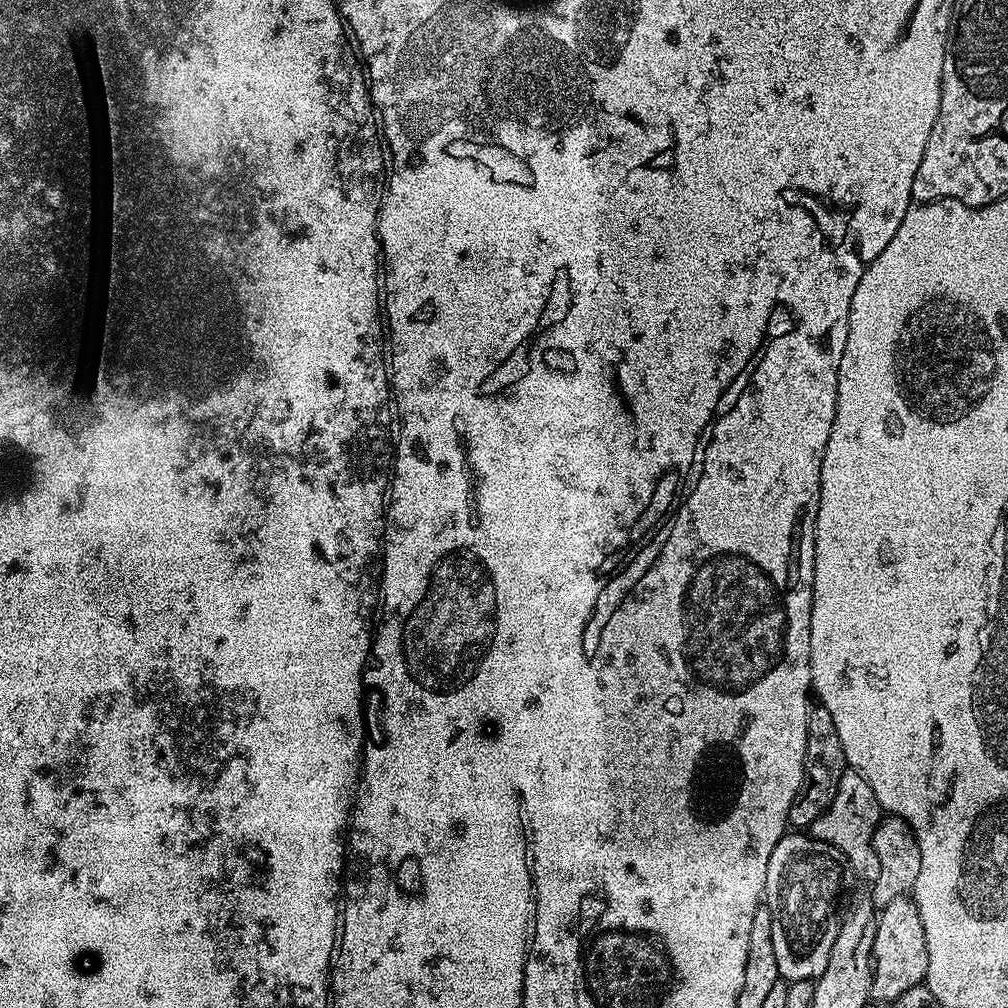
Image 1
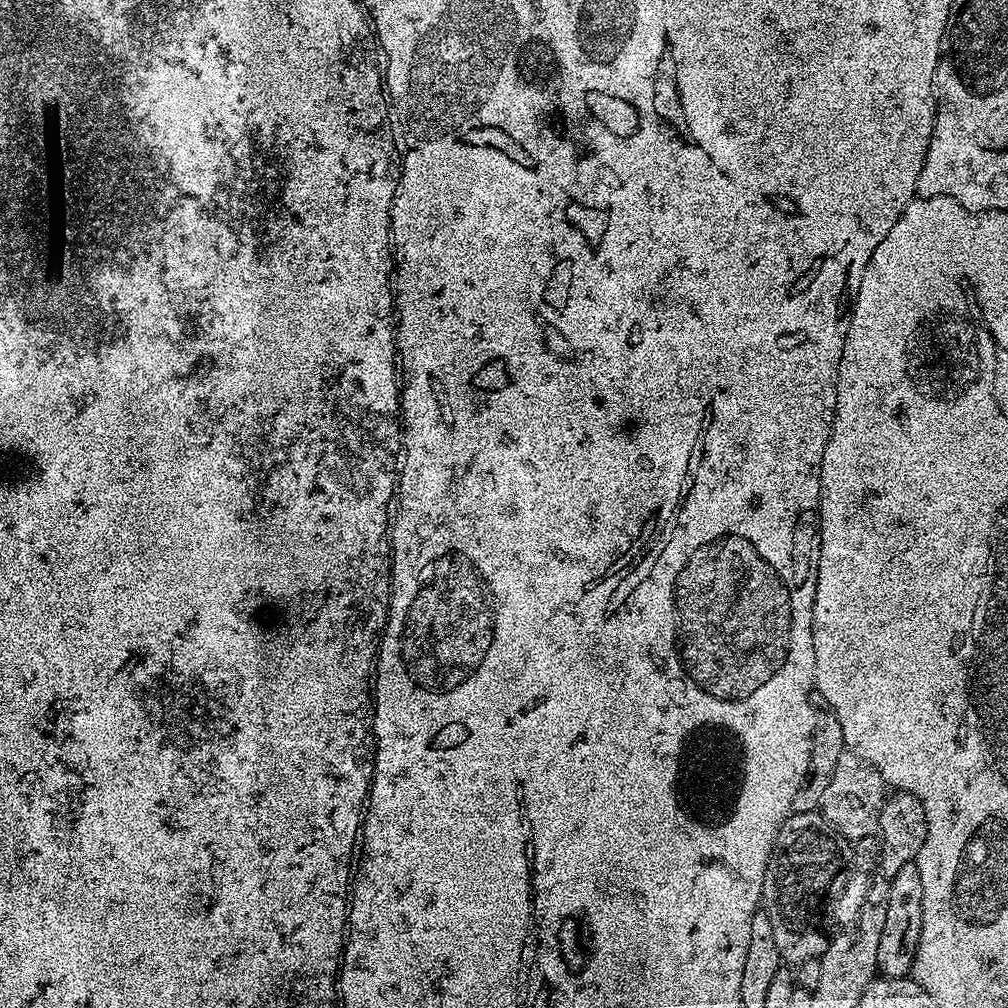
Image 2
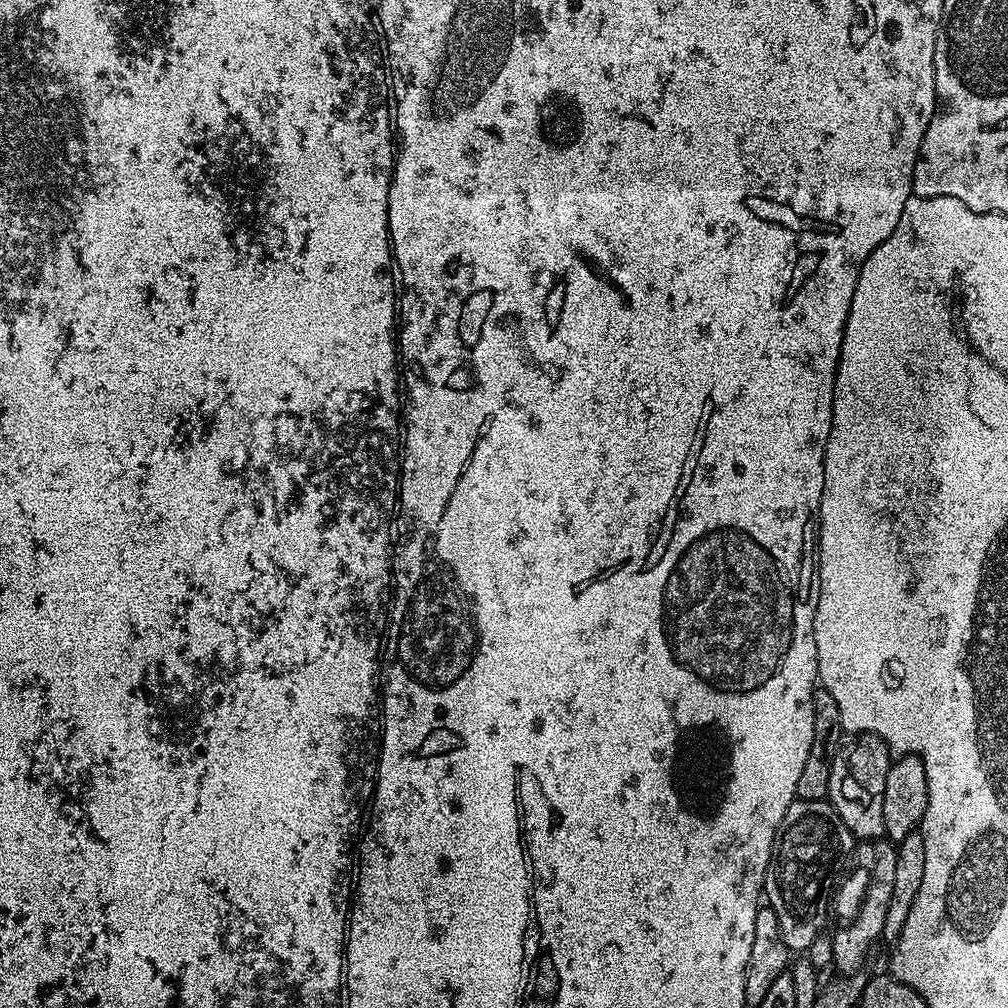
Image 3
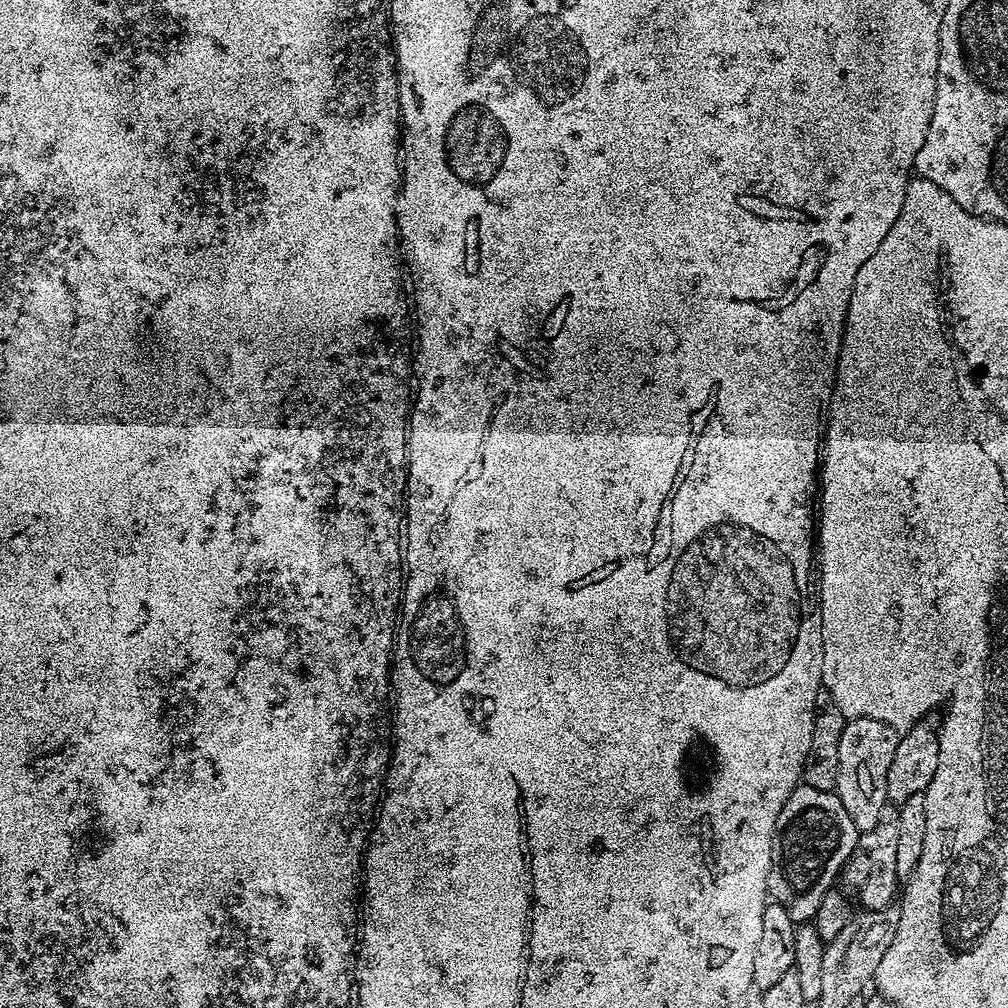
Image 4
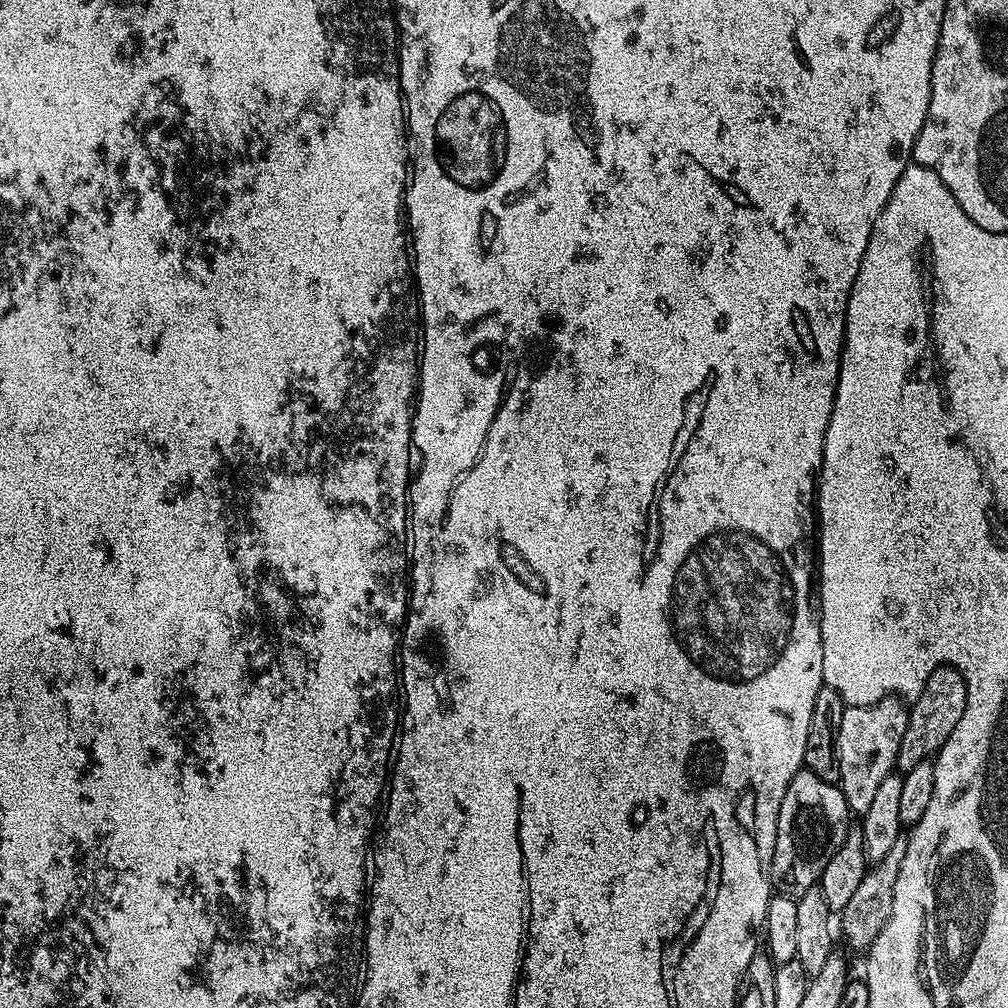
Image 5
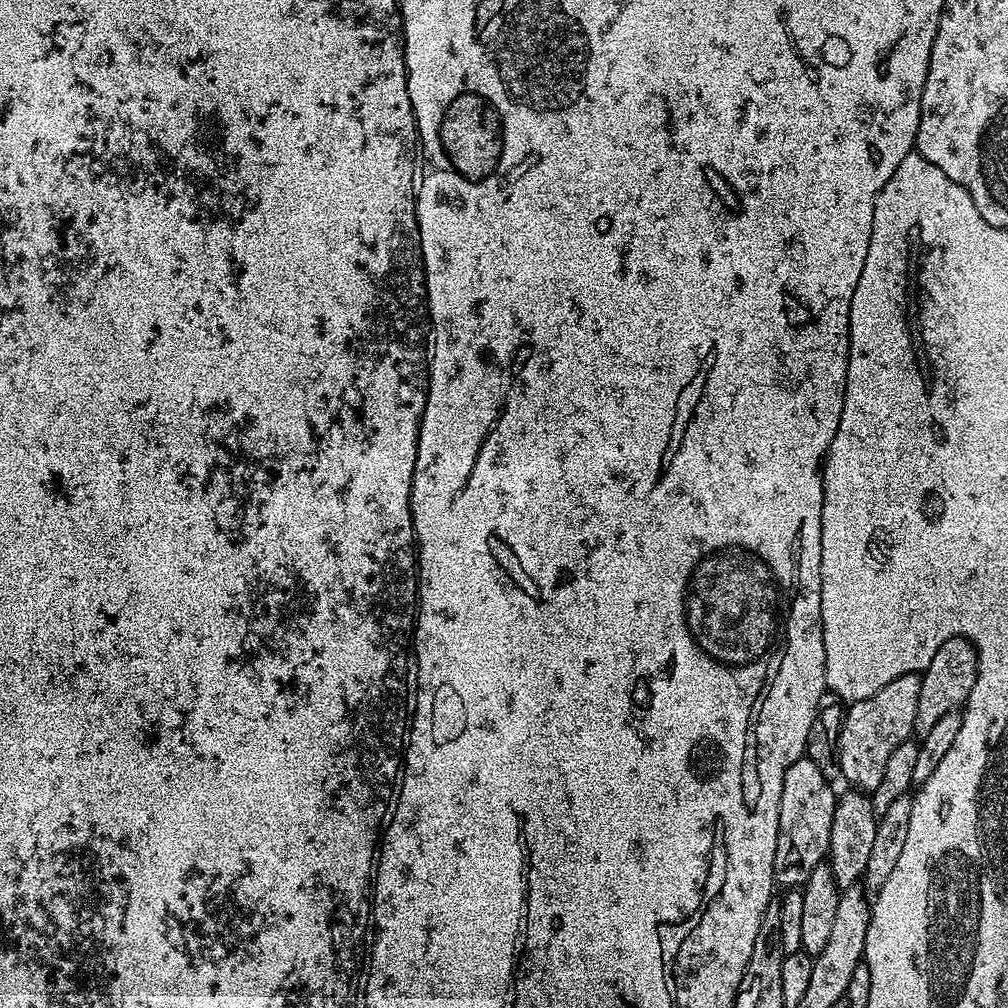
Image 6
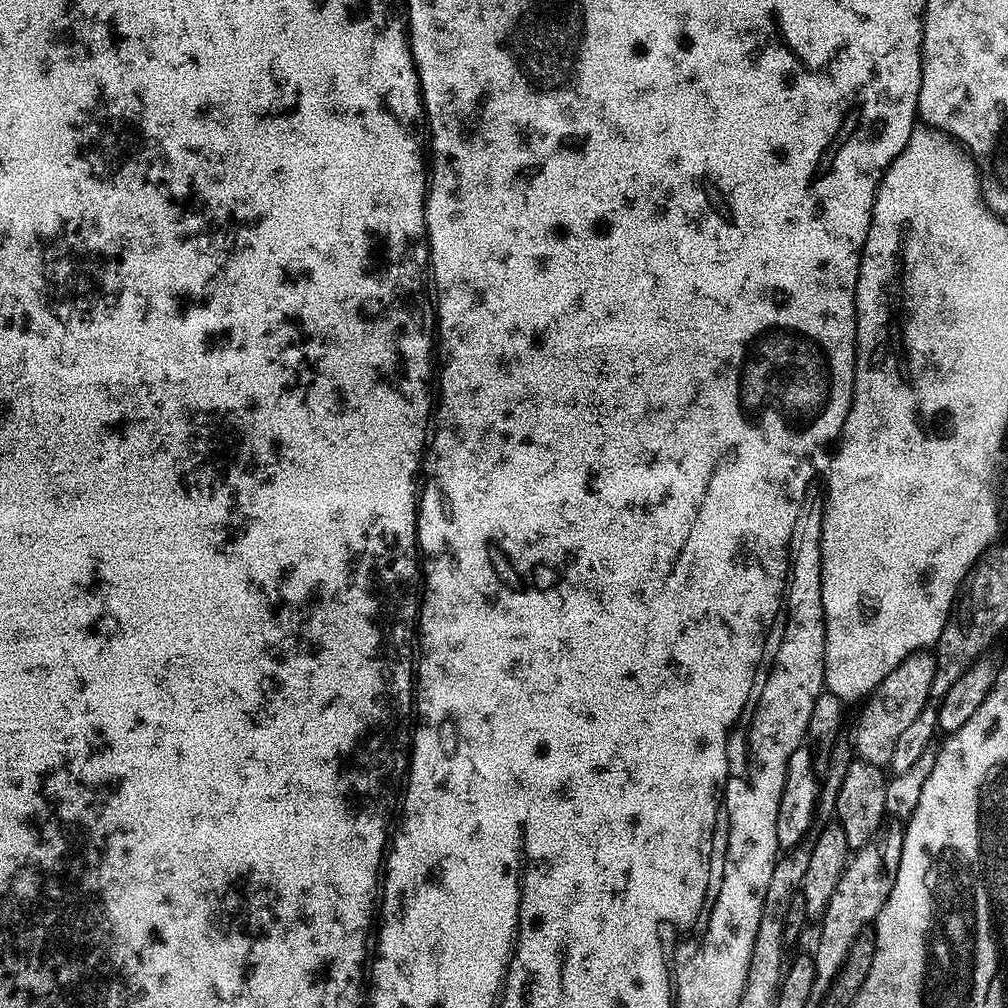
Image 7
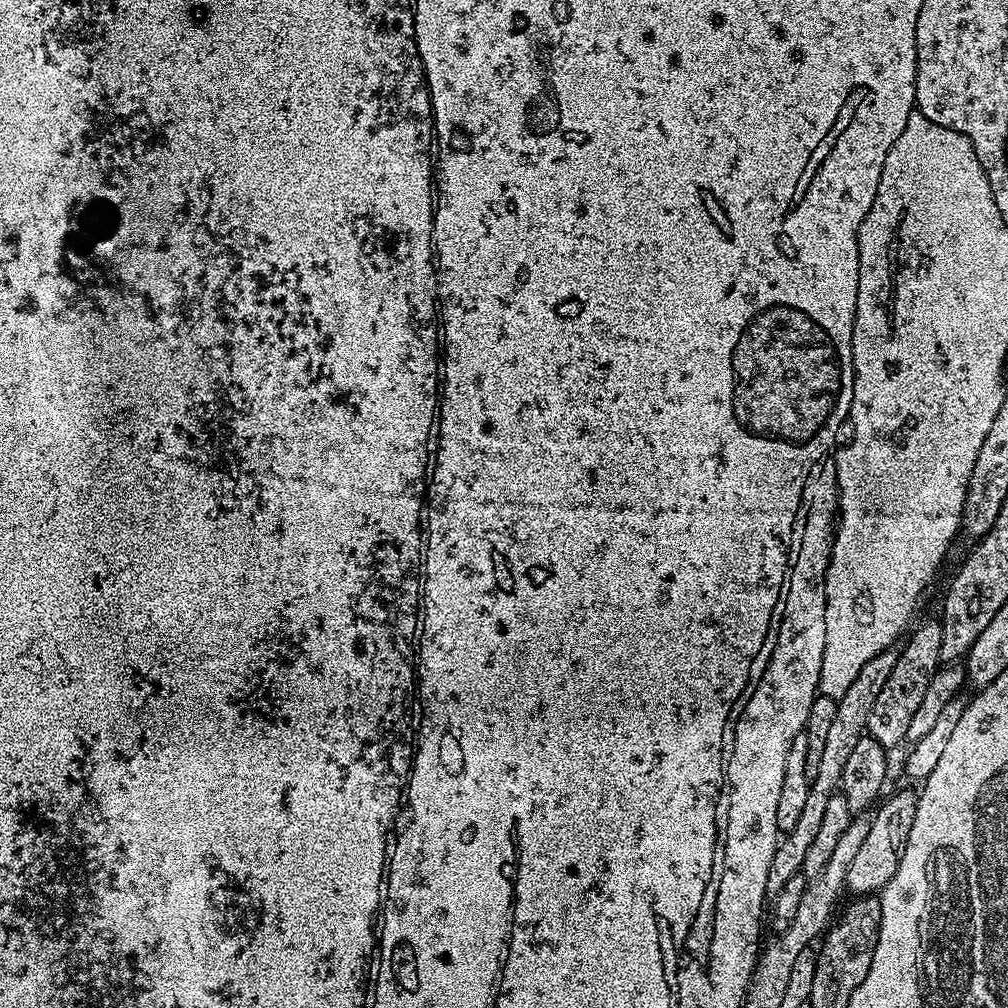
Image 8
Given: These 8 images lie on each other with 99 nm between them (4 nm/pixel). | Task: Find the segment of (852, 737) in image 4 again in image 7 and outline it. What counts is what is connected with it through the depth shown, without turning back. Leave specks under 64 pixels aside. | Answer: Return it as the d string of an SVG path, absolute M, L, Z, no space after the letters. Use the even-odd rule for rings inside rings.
M931 651L914 652L907 656L894 671L886 674L883 682L863 701L864 709L856 720L856 744L854 740L854 752L859 759L881 766L891 765L894 745L898 742L898 737L905 732L906 726L910 726L910 722L914 722L914 718L918 718L918 714L922 714L924 708L929 707L935 669L936 658Z

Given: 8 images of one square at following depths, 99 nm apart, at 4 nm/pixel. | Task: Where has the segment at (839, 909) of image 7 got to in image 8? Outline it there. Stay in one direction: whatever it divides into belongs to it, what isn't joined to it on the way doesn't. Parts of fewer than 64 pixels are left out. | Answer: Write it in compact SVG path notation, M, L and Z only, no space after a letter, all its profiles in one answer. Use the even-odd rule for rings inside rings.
M896 792L873 816L870 816L866 842L862 842L862 850L858 850L854 862L850 862L850 870L846 881L847 891L856 896L879 893L894 878L899 870L900 859L906 846L906 838L910 838L910 826L914 826L917 793Z

